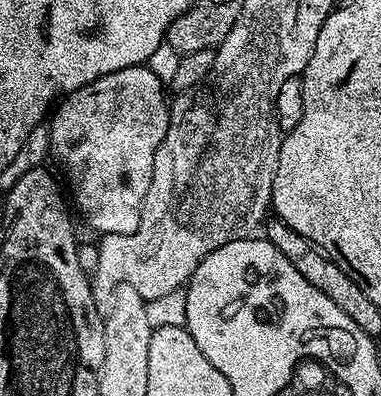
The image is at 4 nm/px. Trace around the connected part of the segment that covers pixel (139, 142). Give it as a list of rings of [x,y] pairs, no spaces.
[[[147,65],[125,67],[121,71],[113,71],[109,75],[101,75],[101,79],[93,79],[93,83],[83,85],[77,91],[67,94],[66,97],[58,102],[57,108],[54,110],[53,116],[50,118],[51,153],[53,154],[53,157],[56,157],[56,159],[63,164],[63,169],[67,172],[68,182],[66,181],[66,184],[69,186],[69,193],[73,198],[74,208],[77,210],[77,213],[77,208],[79,208],[80,214],[78,213],[78,216],[81,220],[87,223],[89,227],[95,228],[100,235],[104,233],[129,235],[130,233],[135,233],[137,227],[141,227],[145,195],[149,195],[149,183],[153,179],[153,155],[157,155],[157,147],[161,147],[161,139],[165,139],[167,128],[171,122],[169,97],[166,97],[166,95],[163,94],[163,89],[165,89],[164,81],[157,79],[157,75],[153,75],[153,71]]]

